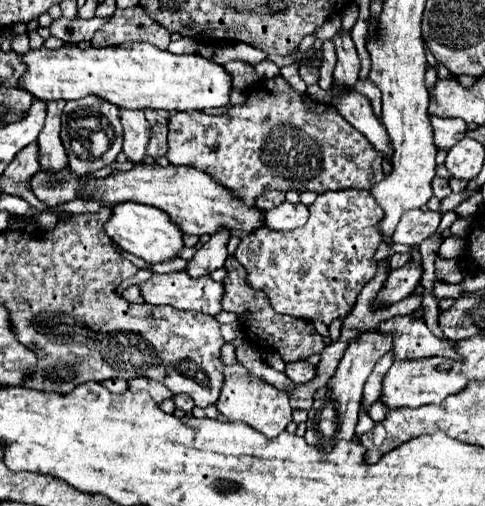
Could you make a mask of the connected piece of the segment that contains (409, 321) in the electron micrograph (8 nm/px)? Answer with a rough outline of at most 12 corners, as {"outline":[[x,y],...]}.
{"outline":[[395,316],[379,324],[391,332],[395,360],[459,358],[421,318]]}

